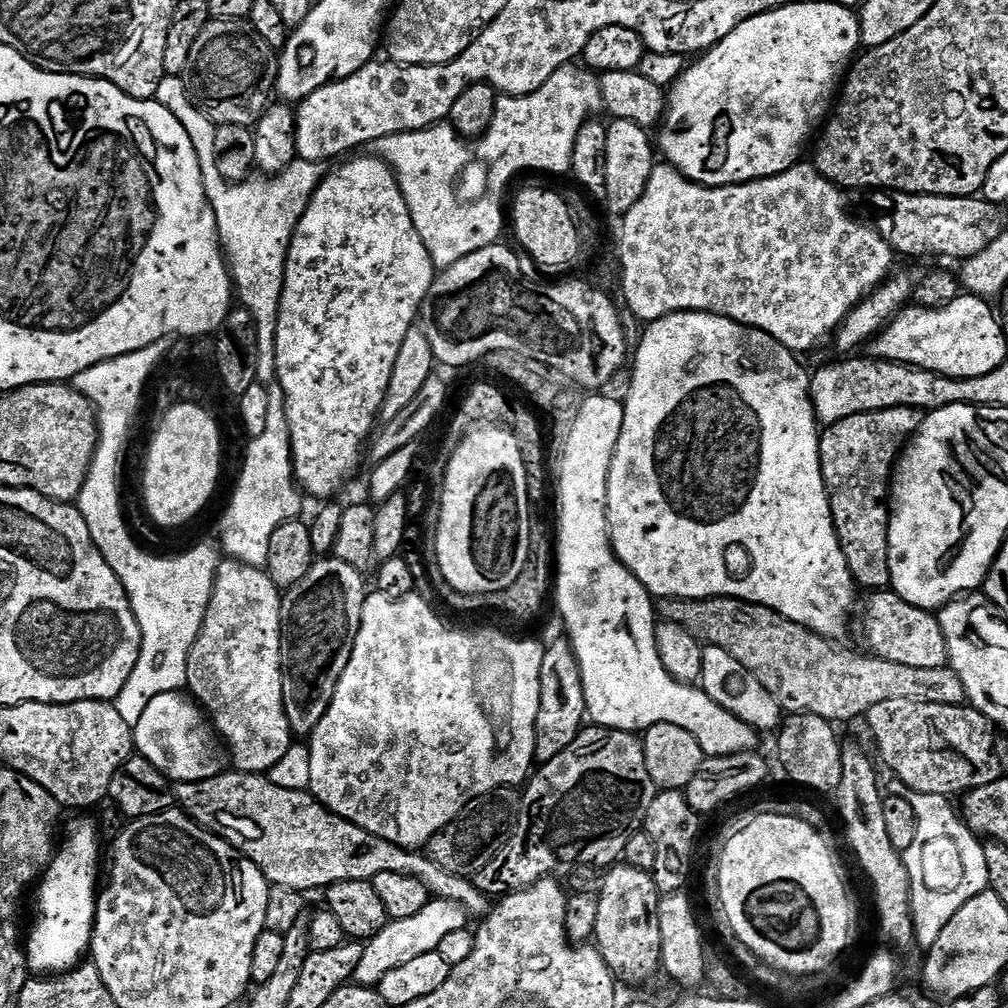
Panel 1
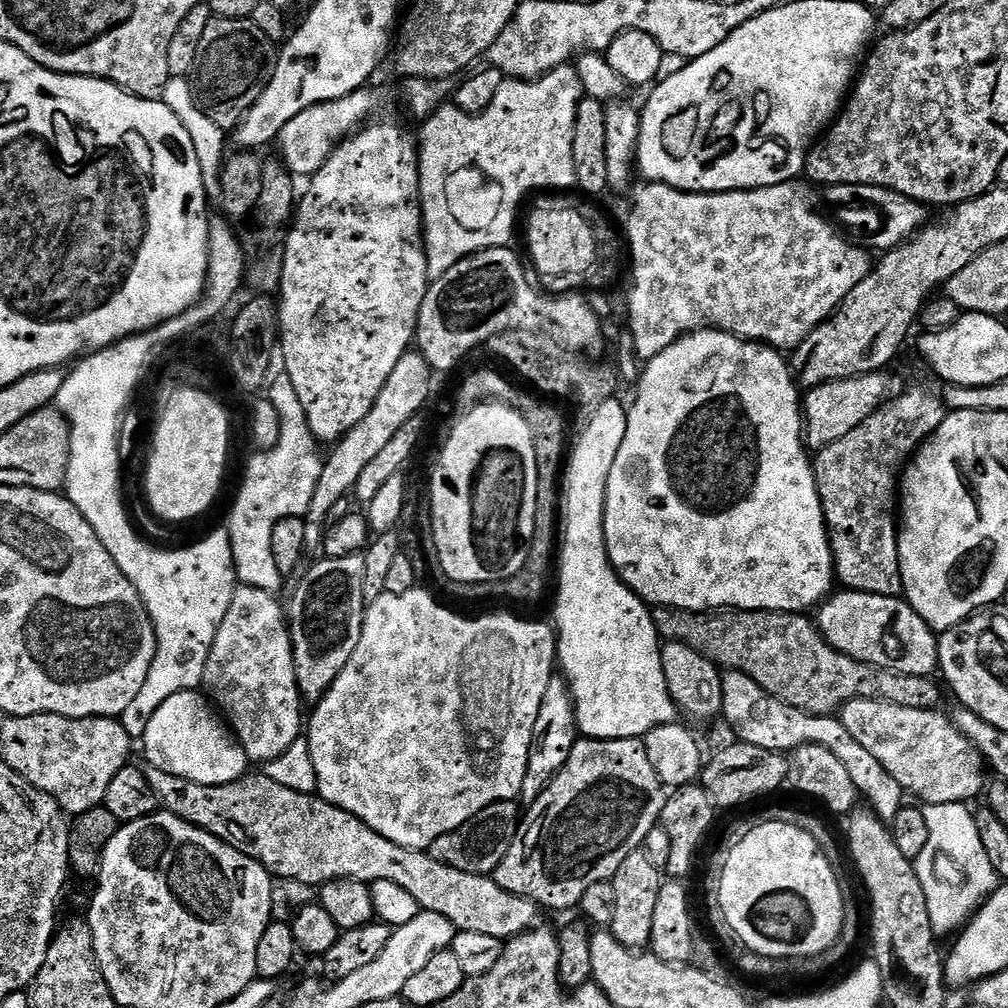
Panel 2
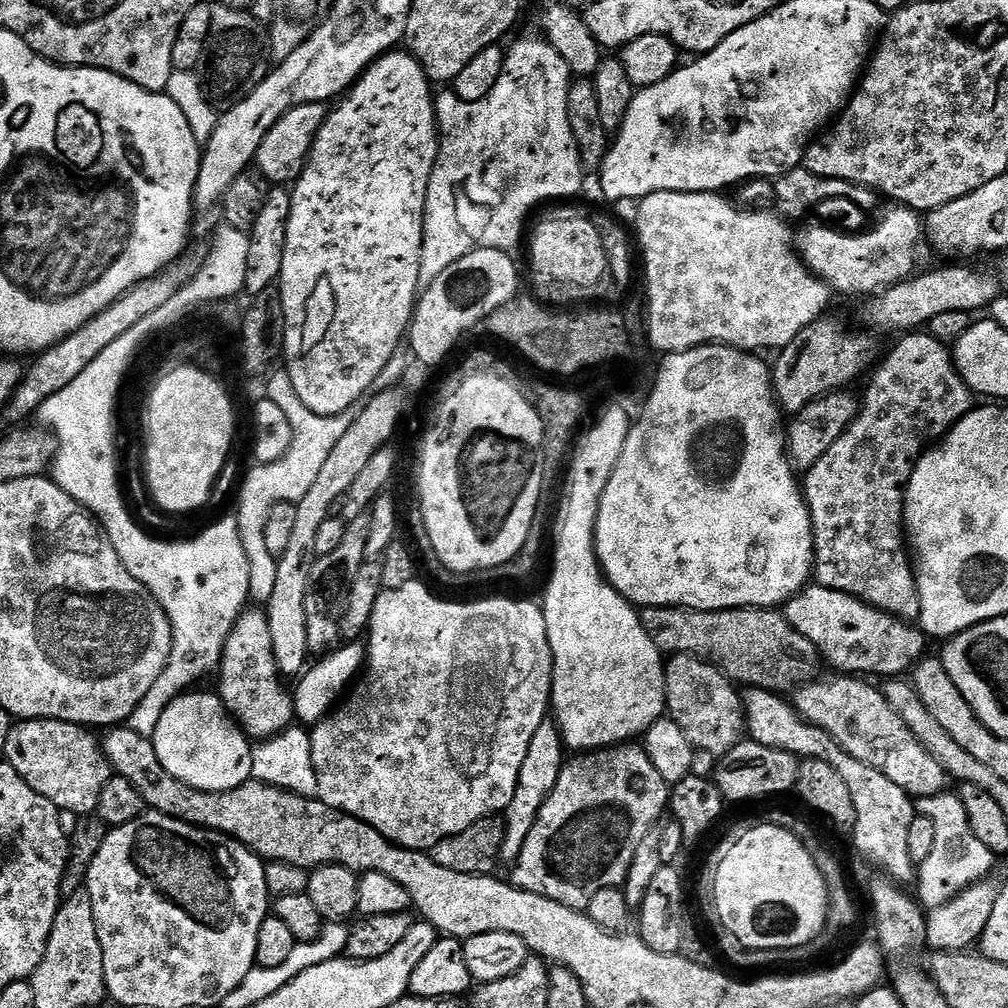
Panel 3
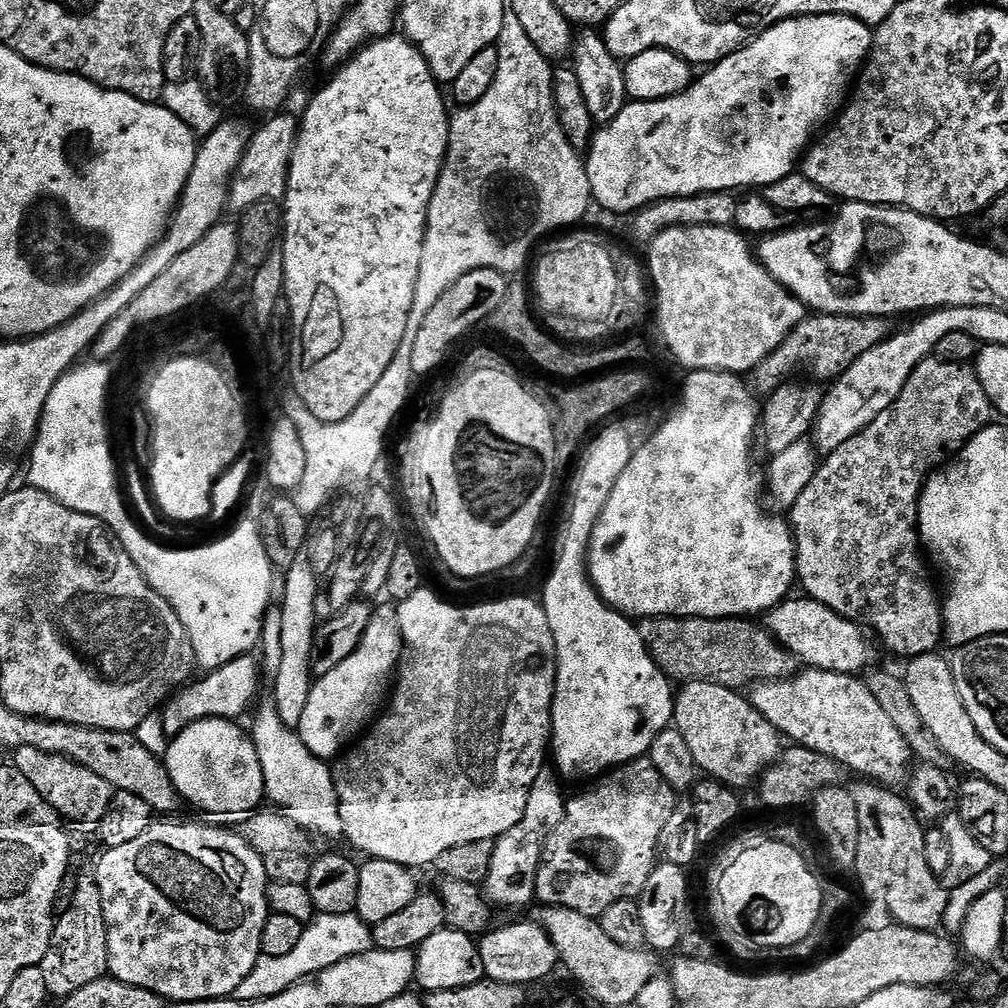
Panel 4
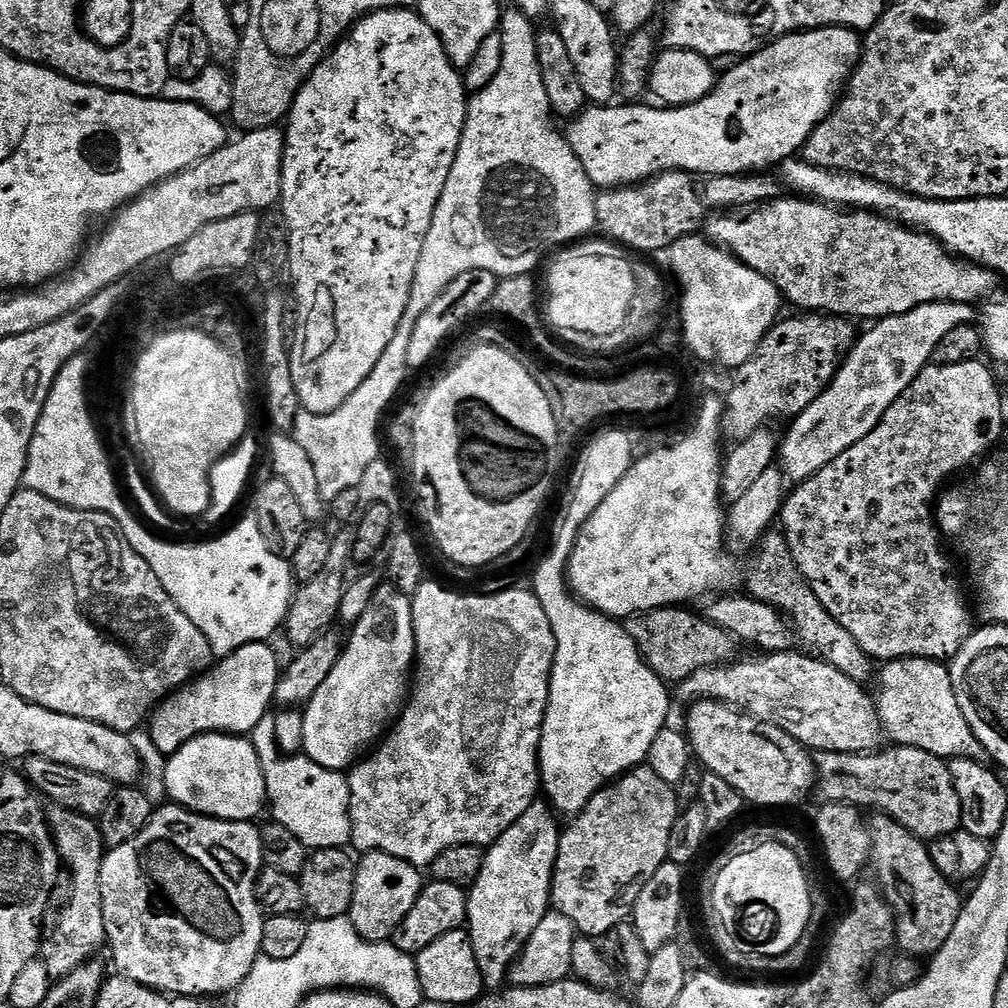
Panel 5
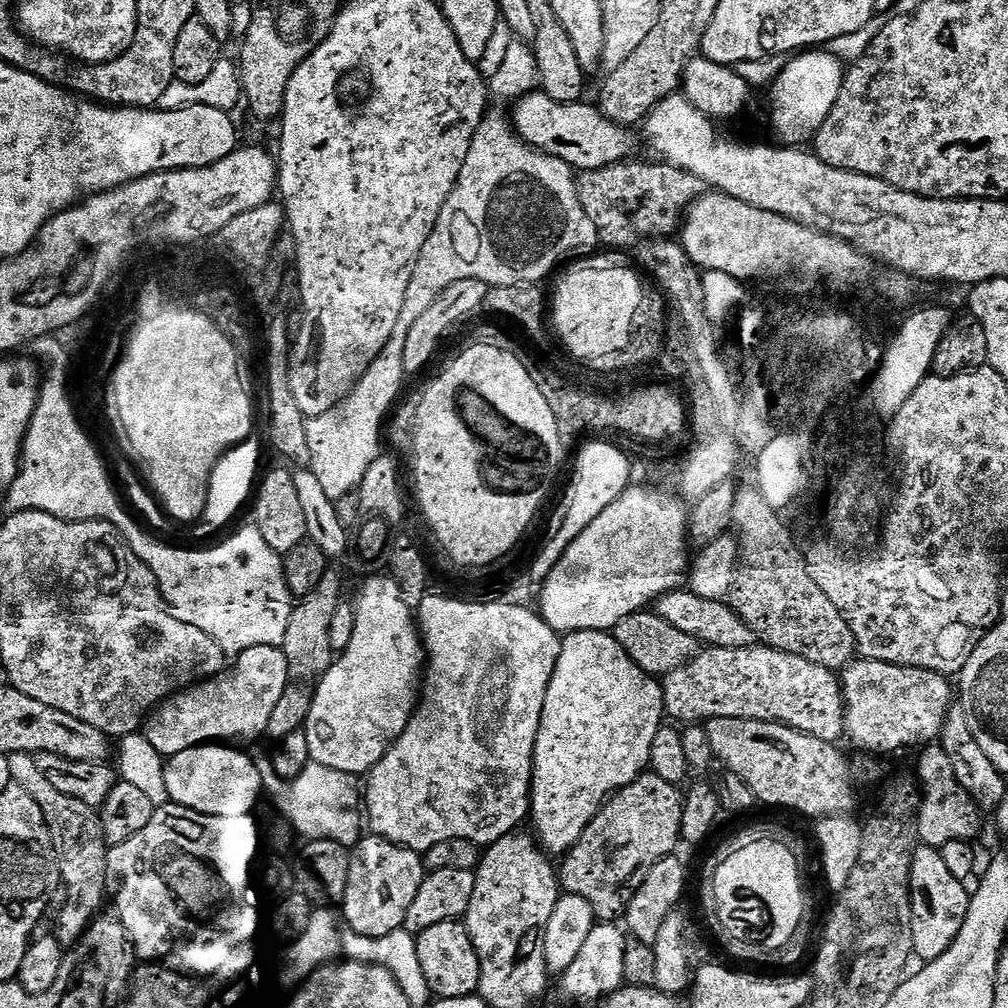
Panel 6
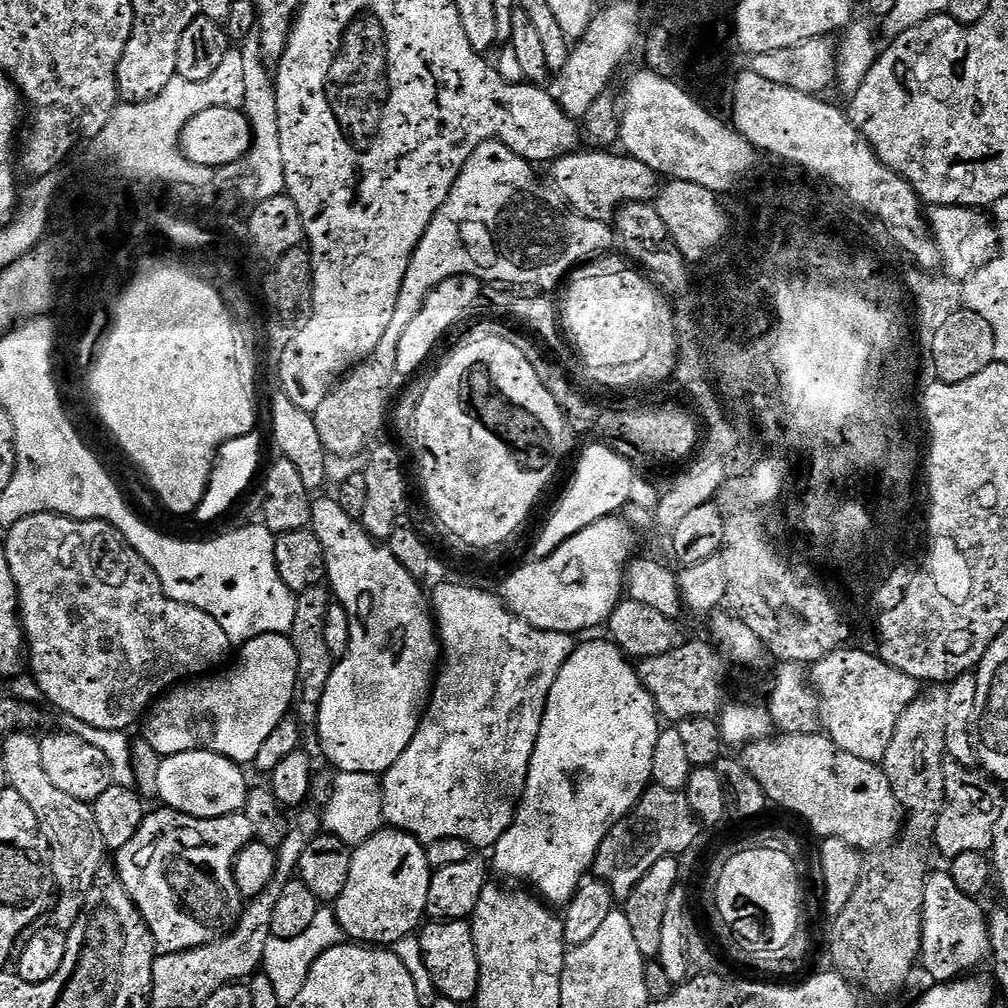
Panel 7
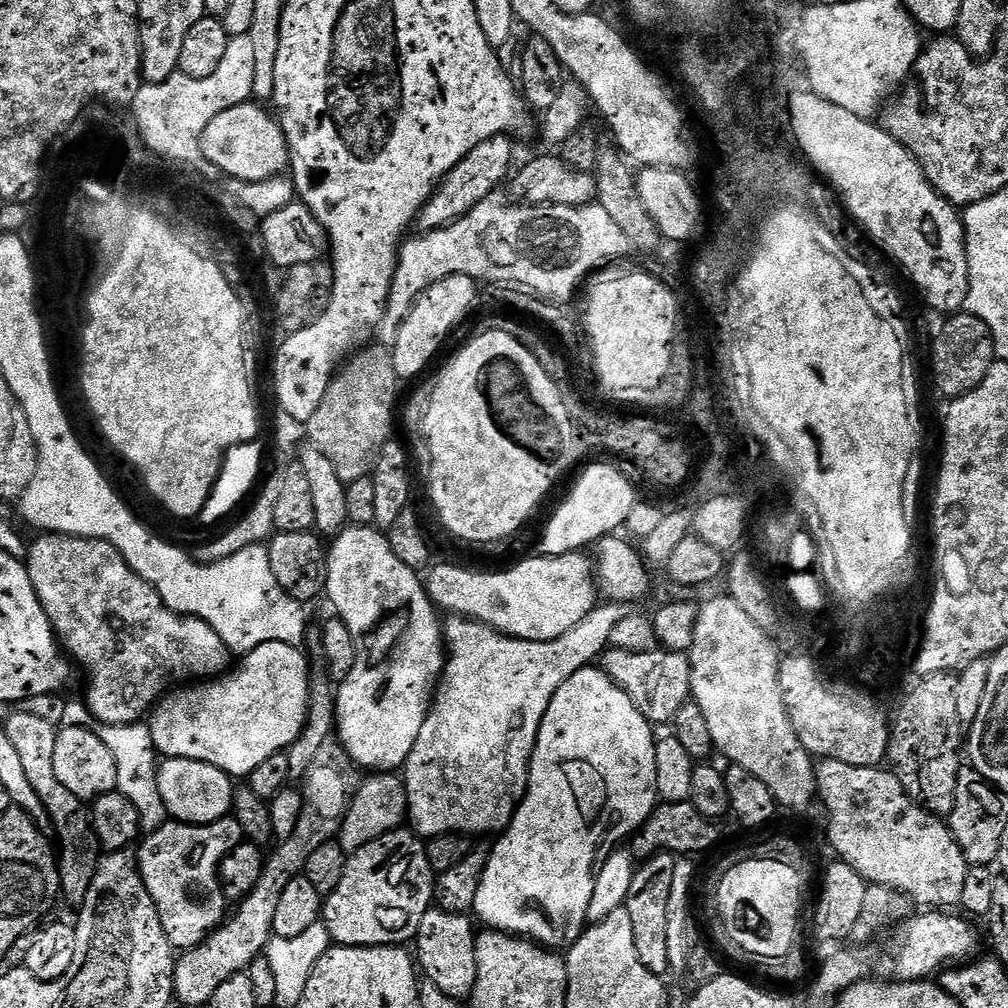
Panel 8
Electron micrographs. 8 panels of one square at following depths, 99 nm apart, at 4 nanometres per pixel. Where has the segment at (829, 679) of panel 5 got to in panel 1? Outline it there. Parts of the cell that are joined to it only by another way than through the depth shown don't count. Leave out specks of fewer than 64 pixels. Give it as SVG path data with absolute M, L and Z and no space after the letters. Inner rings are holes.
M894 698L894 702L878 702L878 706L874 706L866 714L867 720L868 732L872 735L885 766L905 784L908 792L960 798L975 788L990 786L990 782L1001 779L997 733L992 721L987 720L976 708L938 706L926 702L906 702L906 698Z

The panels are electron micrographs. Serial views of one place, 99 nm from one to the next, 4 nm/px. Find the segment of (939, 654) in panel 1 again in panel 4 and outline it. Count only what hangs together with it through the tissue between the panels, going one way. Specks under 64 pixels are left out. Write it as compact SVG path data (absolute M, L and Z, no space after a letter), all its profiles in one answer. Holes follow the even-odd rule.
M785 598L780 603L775 604L766 614L766 627L772 636L783 648L791 652L801 665L808 668L817 668L823 672L843 672L845 674L860 674L873 667L876 652L872 649L873 641L866 635L865 629L847 620L844 616L839 616L834 610L830 610L822 602L811 598L804 600L792 600Z

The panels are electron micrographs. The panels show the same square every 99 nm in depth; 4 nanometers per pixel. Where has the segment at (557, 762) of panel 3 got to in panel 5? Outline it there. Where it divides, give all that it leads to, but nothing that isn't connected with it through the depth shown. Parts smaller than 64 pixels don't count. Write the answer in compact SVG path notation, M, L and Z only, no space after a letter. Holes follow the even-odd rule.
M534 802L494 843L485 851L482 870L468 892L468 919L466 931L472 940L478 966L482 970L485 985L500 986L509 979L513 964L519 959L528 939L537 930L538 924L550 911L552 904L552 875L558 858L560 833L557 813L547 803Z

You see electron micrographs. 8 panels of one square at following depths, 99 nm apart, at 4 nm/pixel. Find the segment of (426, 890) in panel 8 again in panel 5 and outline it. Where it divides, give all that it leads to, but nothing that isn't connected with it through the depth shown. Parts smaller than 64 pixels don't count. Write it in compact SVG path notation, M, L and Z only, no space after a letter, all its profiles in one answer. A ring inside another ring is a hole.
M365 852L359 857L354 882L354 898L350 919L358 934L367 940L391 941L397 928L410 914L414 902L420 897L421 869L402 858L386 852Z

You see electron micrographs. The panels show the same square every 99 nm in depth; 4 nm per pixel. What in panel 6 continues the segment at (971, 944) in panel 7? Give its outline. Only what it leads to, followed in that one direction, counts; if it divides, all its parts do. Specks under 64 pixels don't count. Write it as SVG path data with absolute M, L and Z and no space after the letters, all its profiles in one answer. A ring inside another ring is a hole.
M927 846L917 847L912 854L912 951L920 962L937 960L950 950L962 922L966 922L968 907L972 901L965 881L954 878L942 862L940 851Z

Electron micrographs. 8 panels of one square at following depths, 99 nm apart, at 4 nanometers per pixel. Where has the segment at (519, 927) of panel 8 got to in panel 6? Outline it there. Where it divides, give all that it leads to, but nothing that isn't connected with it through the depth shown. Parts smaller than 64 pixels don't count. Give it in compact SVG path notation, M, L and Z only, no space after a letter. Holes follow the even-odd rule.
M581 627L579 630L570 631L563 637L560 646L558 666L554 666L554 678L550 678L550 686L546 690L546 702L542 706L542 722L538 726L536 749L532 759L532 799L530 801L530 824L533 824L534 835L541 848L552 858L563 857L582 838L584 831L590 826L592 819L603 808L604 803L612 793L630 786L650 765L650 746L654 742L654 734L662 727L665 719L664 689L661 681L648 672L643 672L626 654L626 650L616 641L611 631L598 628Z

